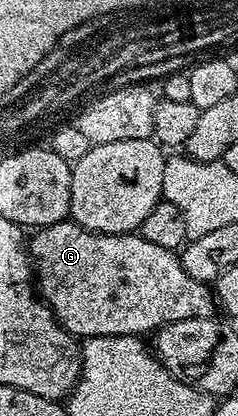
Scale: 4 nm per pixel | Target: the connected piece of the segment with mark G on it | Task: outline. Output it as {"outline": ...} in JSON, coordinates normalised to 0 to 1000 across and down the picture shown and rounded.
{"outline":[[[303,526],[239,531],[227,541],[193,541],[160,548],[139,572],[118,572],[113,608],[147,630],[147,647],[172,654],[172,695],[164,685],[164,712],[214,750],[231,767],[265,784],[315,815],[366,810],[571,810],[580,805],[639,803],[672,786],[718,779],[727,772],[803,767],[807,762],[874,762],[903,743],[903,704],[866,678],[836,671],[803,671],[786,651],[761,637],[756,615],[731,601],[702,594],[651,594],[651,584],[618,584],[571,558],[555,560],[403,560],[395,550],[357,550]]]}

